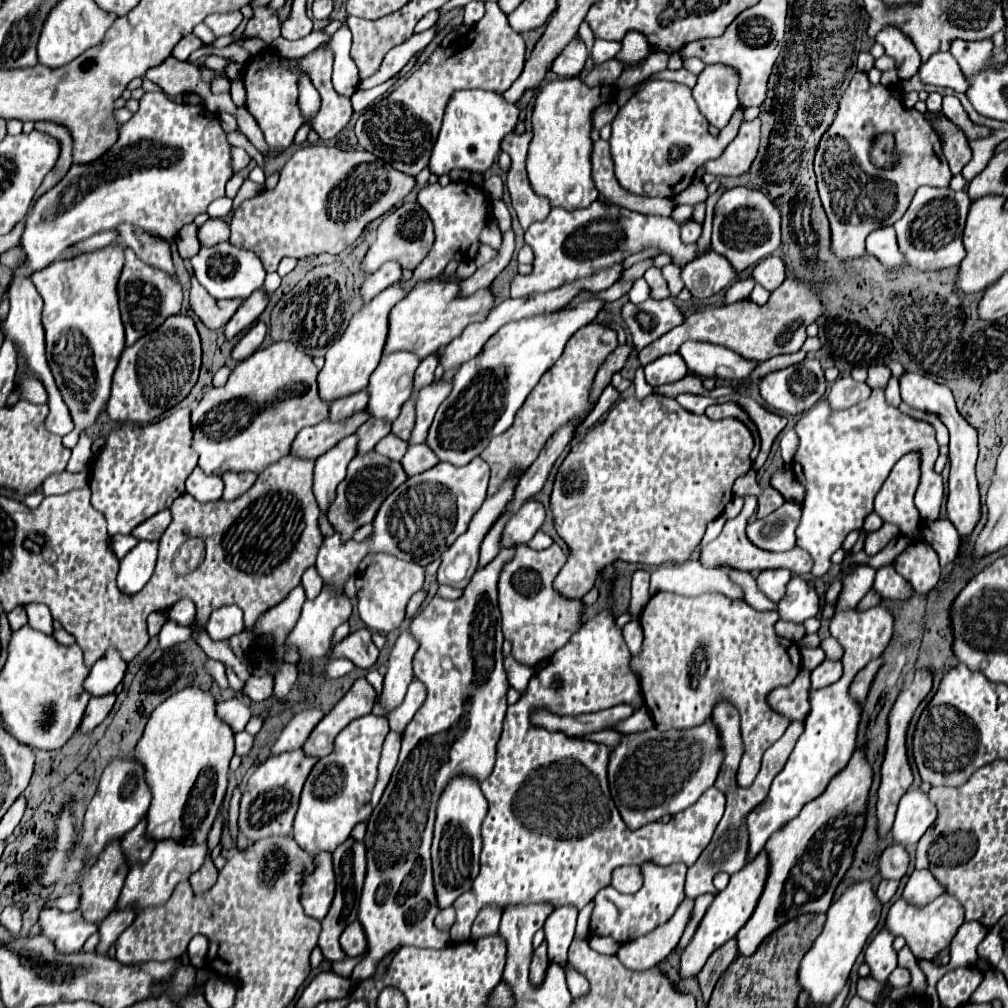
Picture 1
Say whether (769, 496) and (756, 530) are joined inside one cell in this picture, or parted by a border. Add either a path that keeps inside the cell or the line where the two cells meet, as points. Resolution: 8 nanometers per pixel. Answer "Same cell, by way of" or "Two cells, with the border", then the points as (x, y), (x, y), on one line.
Two cells, with the border (755, 518), (764, 519), (765, 517), (768, 517), (773, 511), (779, 509), (779, 507), (781, 507), (781, 505), (784, 505), (786, 502)

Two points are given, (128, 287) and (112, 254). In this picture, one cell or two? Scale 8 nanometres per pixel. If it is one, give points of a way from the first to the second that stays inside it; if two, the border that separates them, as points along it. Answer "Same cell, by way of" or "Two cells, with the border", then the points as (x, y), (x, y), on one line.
Two cells, with the border (124, 248), (125, 264), (119, 279), (118, 298), (121, 319), (125, 330), (126, 347)

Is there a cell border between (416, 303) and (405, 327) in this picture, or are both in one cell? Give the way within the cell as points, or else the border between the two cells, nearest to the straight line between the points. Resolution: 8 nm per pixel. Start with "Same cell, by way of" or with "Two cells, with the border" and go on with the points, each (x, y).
Same cell, by way of (405, 315)

